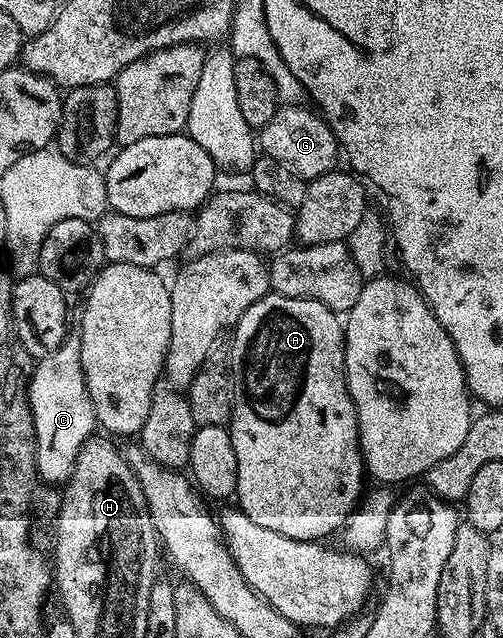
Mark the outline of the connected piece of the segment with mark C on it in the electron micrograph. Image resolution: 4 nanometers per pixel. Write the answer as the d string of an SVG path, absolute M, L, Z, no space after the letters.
M67 332L64 343L35 364L30 375L30 410L34 420L34 462L43 482L65 483L72 475L82 444L96 433L94 408L80 363L78 333Z

